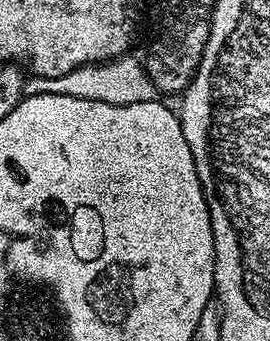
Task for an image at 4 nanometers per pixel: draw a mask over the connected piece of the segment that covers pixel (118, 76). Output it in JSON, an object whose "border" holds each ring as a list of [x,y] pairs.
{"border":[[[133,55],[117,57],[114,61],[100,61],[98,65],[75,67],[75,71],[67,71],[67,75],[54,77],[30,76],[23,83],[23,94],[26,97],[35,95],[71,95],[71,99],[95,99],[99,103],[112,105],[130,105],[144,101],[158,100],[159,94],[148,71],[140,60]]]}

